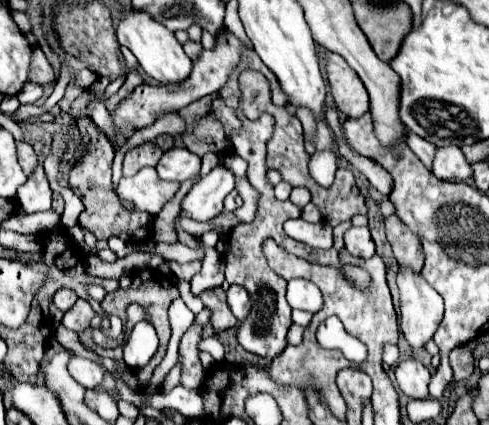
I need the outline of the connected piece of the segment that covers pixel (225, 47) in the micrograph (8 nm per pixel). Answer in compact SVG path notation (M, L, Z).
M229 30L221 32L215 42L217 42L217 48L215 50L203 50L201 58L193 64L191 78L183 80L183 84L169 84L169 86L143 84L143 86L137 86L133 90L133 94L117 106L117 110L113 112L113 120L123 130L125 136L131 136L133 130L137 130L137 128L145 128L145 126L153 124L163 114L169 114L173 110L181 110L187 104L191 104L191 102L195 102L207 94L215 94L227 82L229 74L239 64L239 58L241 58L241 52L245 50L245 46Z

